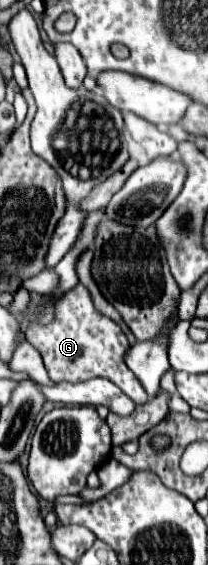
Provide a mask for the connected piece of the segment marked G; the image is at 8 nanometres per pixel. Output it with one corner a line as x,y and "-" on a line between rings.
83,284
61,296
55,302
55,320
47,326
31,326
27,330
27,340
41,354
45,370
53,382
75,384
101,376
119,386
135,404
143,404
149,400
141,382
123,362
123,354
129,346
127,336
111,318
95,310
91,294

